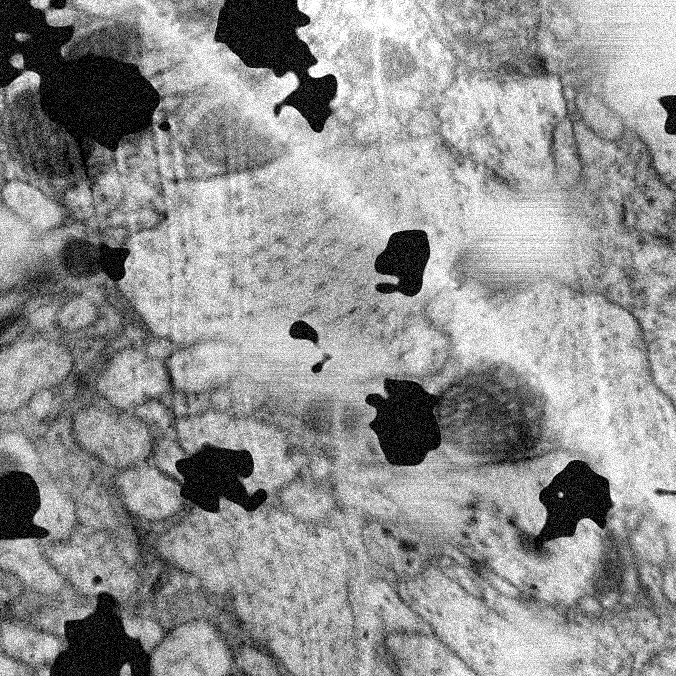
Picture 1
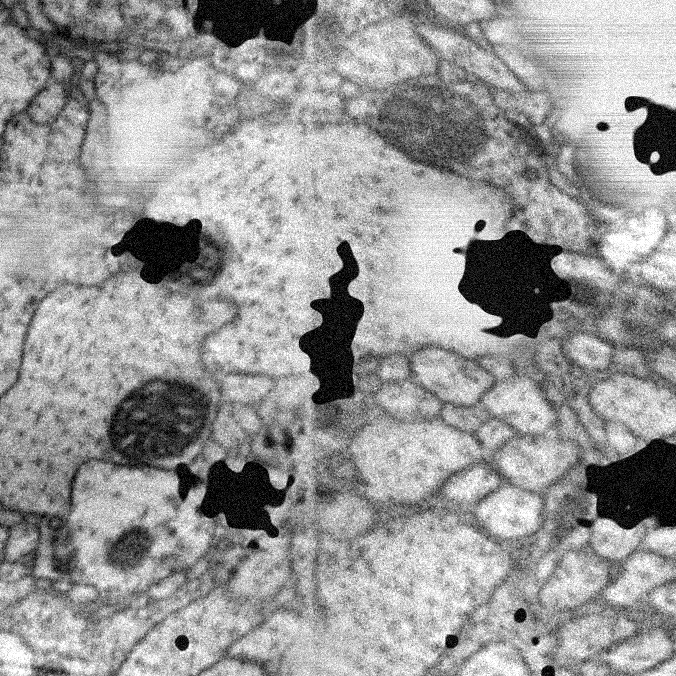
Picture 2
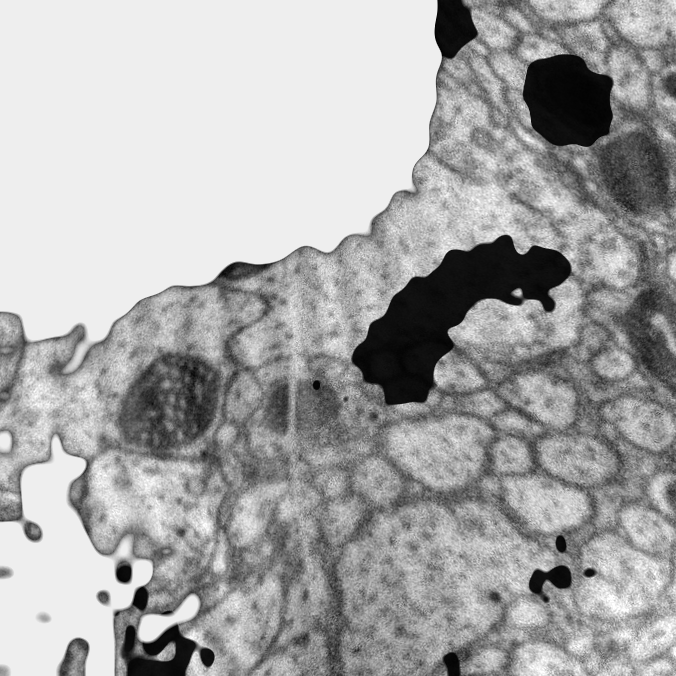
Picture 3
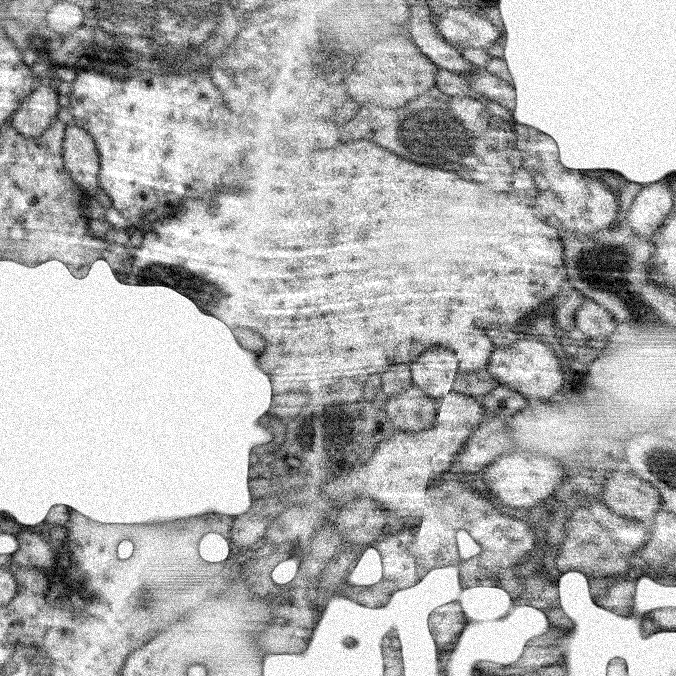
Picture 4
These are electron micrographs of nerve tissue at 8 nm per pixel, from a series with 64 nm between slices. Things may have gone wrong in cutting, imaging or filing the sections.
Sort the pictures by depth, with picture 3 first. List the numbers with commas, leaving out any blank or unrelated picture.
3, 4, 1, 2

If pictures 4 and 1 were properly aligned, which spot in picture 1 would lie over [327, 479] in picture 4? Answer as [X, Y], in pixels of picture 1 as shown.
[326, 460]

